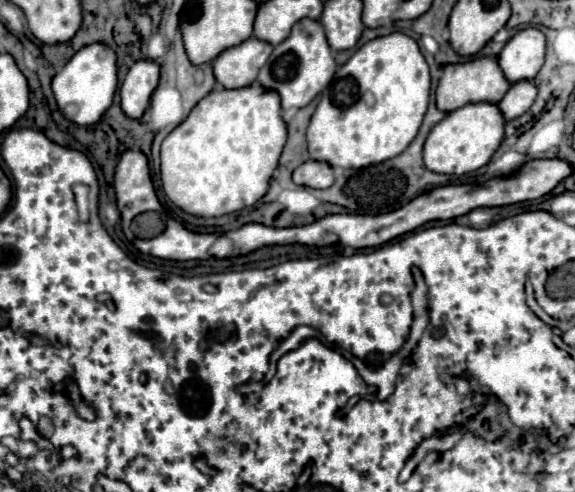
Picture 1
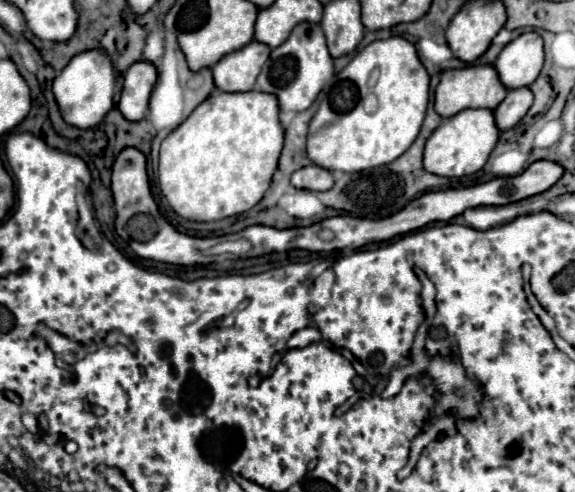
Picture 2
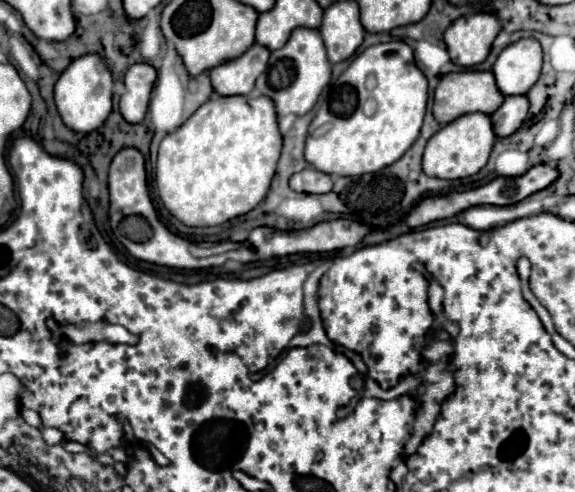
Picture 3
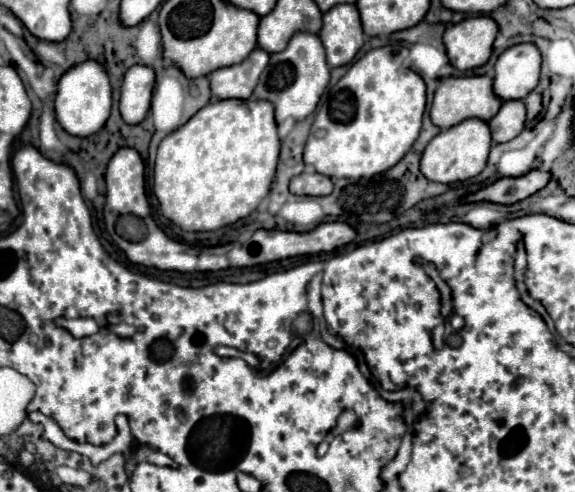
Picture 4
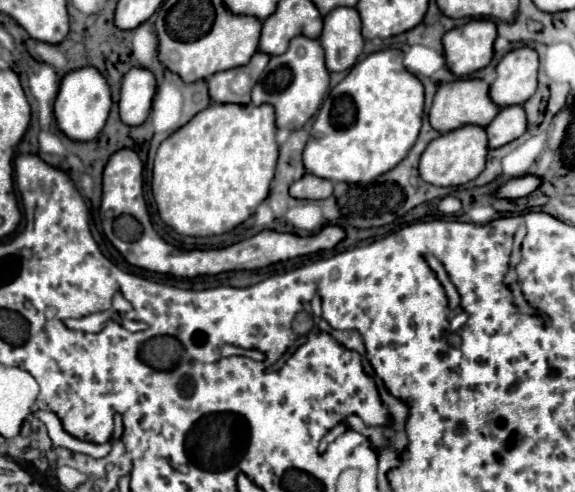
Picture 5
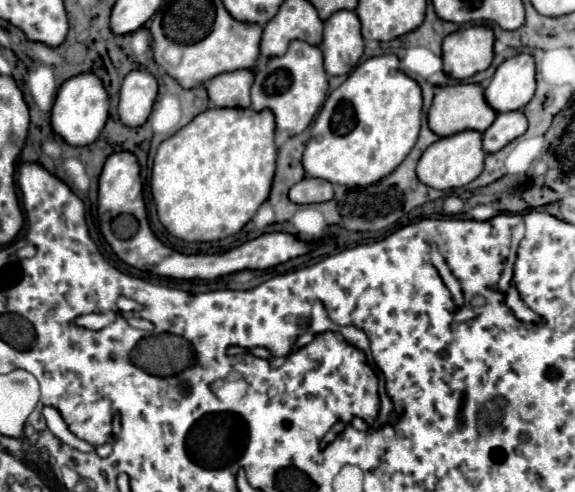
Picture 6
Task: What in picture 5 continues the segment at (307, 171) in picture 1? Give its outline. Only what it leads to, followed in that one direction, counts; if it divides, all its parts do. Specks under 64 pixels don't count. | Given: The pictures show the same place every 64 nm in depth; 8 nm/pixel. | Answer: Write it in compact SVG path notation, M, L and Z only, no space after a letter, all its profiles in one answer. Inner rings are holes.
M306 172L300 180L290 186L290 196L294 198L308 198L308 200L322 200L332 196L332 182L320 178L316 174Z

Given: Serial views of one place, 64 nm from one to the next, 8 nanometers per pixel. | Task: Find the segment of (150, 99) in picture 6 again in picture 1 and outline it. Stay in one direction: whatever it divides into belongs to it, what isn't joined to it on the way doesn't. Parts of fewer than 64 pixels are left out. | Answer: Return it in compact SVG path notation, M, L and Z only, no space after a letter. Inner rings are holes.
M138 60L120 86L122 110L130 118L140 118L150 104L150 96L160 82L160 66L152 60Z

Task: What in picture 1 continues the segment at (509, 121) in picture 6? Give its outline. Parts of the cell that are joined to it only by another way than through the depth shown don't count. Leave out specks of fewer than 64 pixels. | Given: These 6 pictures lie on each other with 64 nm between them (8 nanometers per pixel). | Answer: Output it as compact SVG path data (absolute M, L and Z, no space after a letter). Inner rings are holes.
M532 80L514 82L510 90L506 92L504 100L500 100L498 108L502 110L506 120L514 120L516 116L522 116L534 104L536 94L538 94L538 88L534 86Z

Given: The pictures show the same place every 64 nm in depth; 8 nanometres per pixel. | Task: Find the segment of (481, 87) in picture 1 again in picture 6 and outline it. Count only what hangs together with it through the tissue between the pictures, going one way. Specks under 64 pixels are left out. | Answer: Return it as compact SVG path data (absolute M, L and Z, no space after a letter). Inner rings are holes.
M462 82L454 86L436 88L436 96L428 112L428 124L432 132L436 132L438 136L450 136L462 130L484 132L492 124L494 118L496 118L496 110L488 106L484 98L484 86L482 84L462 84Z

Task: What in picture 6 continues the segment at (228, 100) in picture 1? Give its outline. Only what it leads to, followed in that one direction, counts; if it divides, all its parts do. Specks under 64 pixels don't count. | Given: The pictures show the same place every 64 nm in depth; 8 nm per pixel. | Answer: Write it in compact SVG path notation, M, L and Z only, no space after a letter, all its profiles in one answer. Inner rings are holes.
M208 108L158 146L150 180L158 218L172 236L186 242L212 242L236 234L268 198L274 166L276 144L272 110L266 108L256 112L254 108Z

